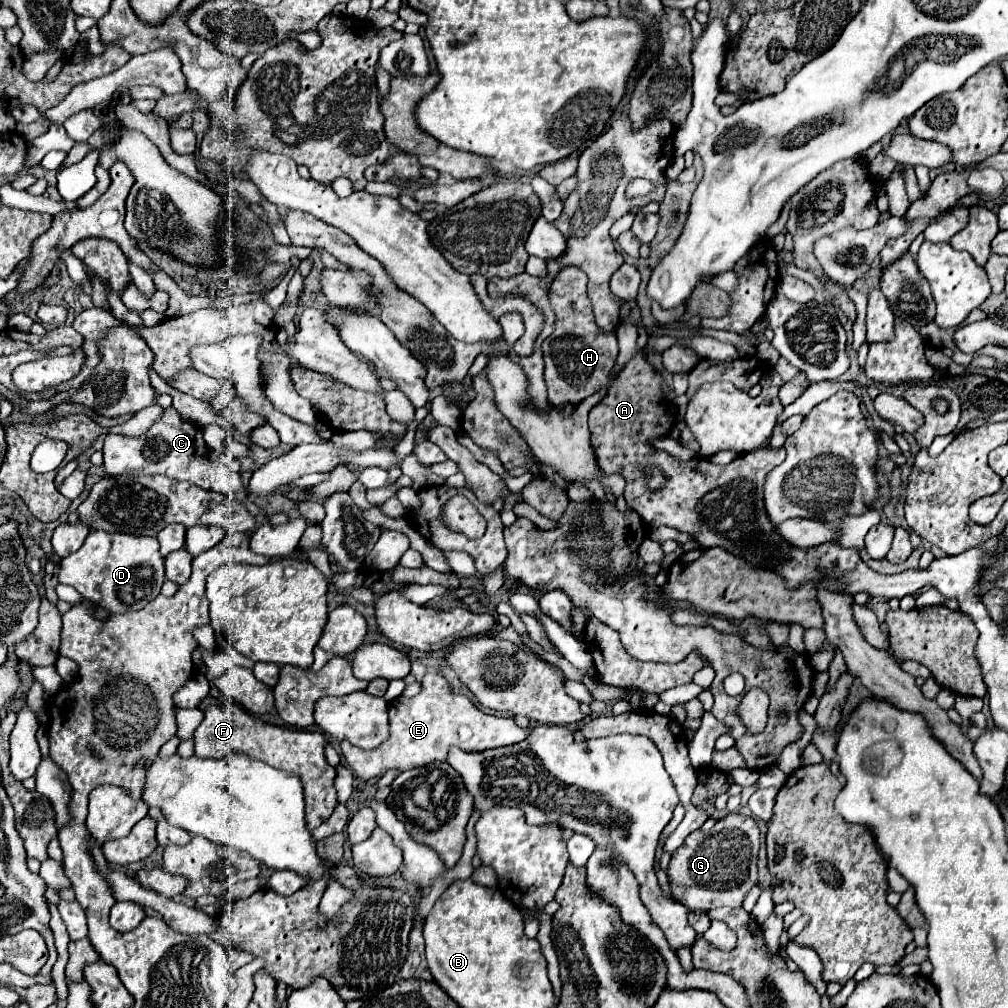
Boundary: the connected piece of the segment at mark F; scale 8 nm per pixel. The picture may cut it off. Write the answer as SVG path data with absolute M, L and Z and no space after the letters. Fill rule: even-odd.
M237 703L209 707L205 711L205 719L195 729L195 755L199 755L201 759L221 759L229 753L245 753L269 763L271 767L297 775L305 787L305 813L309 831L325 823L337 807L337 791L333 785L337 771L325 759L325 745L327 739L323 733L291 731L269 725L259 717L249 715Z

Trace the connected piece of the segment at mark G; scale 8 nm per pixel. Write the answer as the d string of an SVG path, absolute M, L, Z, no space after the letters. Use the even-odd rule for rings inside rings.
M729 813L719 819L711 831L693 831L683 847L675 851L669 863L669 883L675 901L681 901L693 911L715 907L741 907L747 893L759 885L757 875L759 825L755 819Z

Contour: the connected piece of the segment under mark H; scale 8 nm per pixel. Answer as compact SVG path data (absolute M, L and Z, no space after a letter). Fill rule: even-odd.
M563 267L549 287L549 305L555 313L555 333L543 341L543 359L545 359L545 383L549 391L549 401L559 407L563 403L579 403L593 395L601 385L607 383L607 377L613 369L617 357L617 335L599 331L591 301L585 293L587 275L577 267Z

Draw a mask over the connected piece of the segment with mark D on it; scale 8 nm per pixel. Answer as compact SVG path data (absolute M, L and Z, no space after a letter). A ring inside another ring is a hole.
M91 531L85 543L59 563L59 583L75 587L83 599L99 601L101 607L117 605L111 601L137 601L133 607L143 609L159 595L163 577L165 569L159 553L159 541L143 535Z

